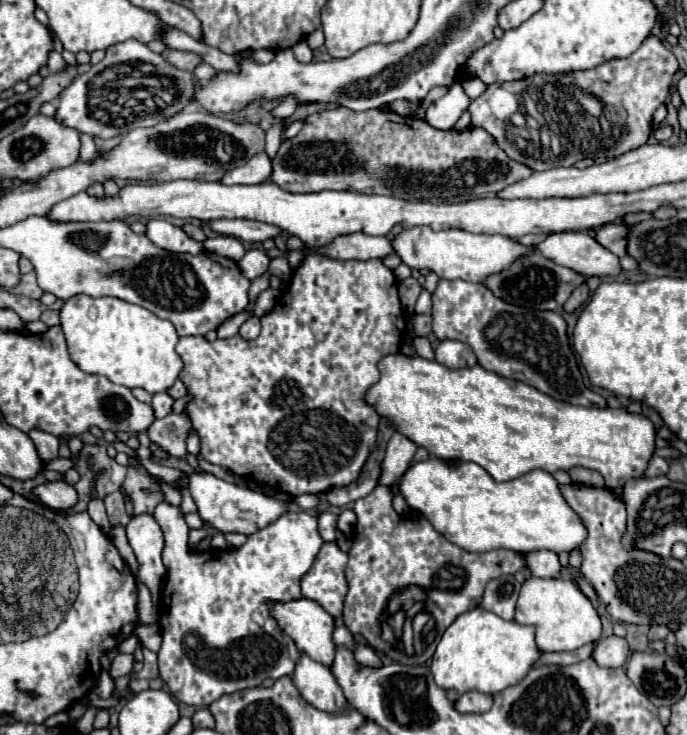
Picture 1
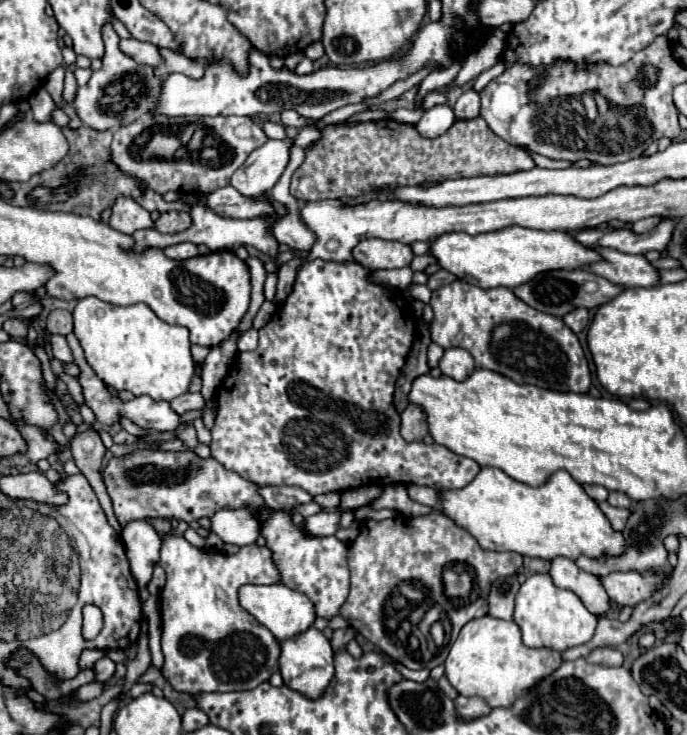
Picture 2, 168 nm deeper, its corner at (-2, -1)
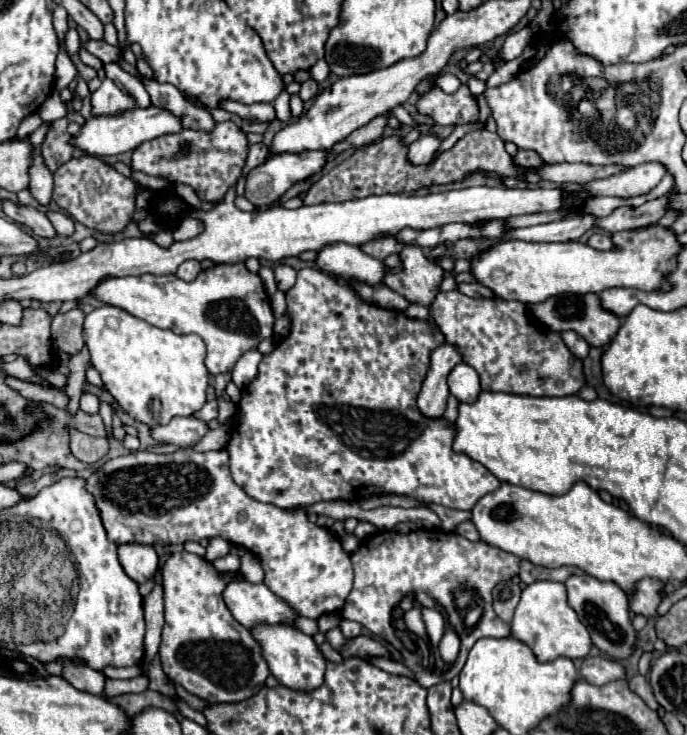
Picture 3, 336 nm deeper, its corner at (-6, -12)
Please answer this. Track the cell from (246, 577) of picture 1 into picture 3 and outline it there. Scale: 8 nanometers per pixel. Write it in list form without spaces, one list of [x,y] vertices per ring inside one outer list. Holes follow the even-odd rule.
[[[175,552],[169,556],[163,570],[163,592],[165,592],[165,626],[159,646],[159,656],[165,674],[181,684],[189,694],[199,696],[207,702],[241,702],[255,696],[269,676],[269,666],[263,658],[261,644],[241,626],[229,612],[223,600],[223,590],[227,588],[225,572],[217,570],[205,558],[189,552]]]

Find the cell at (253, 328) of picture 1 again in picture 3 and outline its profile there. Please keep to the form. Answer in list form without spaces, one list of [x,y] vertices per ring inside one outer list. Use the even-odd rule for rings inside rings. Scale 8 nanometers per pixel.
[[[249,350],[237,360],[237,364],[233,366],[233,382],[237,388],[247,386],[257,376],[257,366],[261,358],[263,354],[259,350]]]

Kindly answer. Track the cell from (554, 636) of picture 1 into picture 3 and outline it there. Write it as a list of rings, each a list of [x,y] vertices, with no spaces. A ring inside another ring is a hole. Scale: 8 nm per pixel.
[[[533,582],[521,592],[515,618],[511,622],[511,636],[525,642],[539,662],[549,662],[559,656],[565,658],[587,658],[593,642],[587,628],[581,624],[573,608],[567,606],[567,592],[561,582]]]

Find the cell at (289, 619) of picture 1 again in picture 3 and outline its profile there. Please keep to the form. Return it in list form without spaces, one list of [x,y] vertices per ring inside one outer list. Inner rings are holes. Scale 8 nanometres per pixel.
[[[235,580],[227,584],[225,604],[233,618],[249,630],[259,624],[295,626],[299,618],[297,610],[275,596],[265,584],[251,584],[247,580]]]

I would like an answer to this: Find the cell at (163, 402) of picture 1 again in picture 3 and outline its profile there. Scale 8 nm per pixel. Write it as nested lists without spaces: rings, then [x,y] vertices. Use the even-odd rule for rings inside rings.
[[[217,400],[205,402],[205,404],[203,404],[203,408],[201,408],[201,410],[197,410],[193,416],[195,416],[195,418],[199,418],[199,420],[203,420],[203,422],[209,422],[209,420],[217,418]]]

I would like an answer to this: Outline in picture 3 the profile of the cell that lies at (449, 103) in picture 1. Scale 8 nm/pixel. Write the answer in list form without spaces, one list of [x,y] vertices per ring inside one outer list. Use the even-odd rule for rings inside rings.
[[[423,134],[409,146],[409,162],[427,164],[433,160],[437,148],[441,146],[441,138],[435,134]]]

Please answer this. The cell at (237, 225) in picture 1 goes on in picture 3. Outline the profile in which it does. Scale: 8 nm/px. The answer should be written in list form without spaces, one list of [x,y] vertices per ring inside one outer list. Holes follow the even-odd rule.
[[[329,244],[317,252],[315,264],[333,276],[357,278],[369,286],[383,282],[383,262],[351,244]]]

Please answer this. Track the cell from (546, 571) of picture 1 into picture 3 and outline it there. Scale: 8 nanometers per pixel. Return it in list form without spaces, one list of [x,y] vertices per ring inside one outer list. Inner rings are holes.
[[[571,576],[565,582],[567,588],[567,600],[569,606],[577,612],[579,620],[585,624],[585,628],[591,634],[593,644],[607,652],[611,658],[627,658],[633,652],[633,644],[635,644],[635,630],[631,626],[629,620],[629,606],[627,606],[627,596],[625,592],[613,584],[613,582],[601,582],[593,576]]]

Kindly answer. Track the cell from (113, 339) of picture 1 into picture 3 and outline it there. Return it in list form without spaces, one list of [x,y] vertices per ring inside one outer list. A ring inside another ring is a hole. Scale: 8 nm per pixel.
[[[101,306],[95,308],[91,314],[87,314],[83,324],[83,334],[85,334],[85,344],[89,348],[91,364],[101,374],[105,390],[111,392],[113,398],[119,402],[119,406],[131,412],[129,416],[133,416],[135,420],[147,426],[169,424],[173,416],[191,416],[197,408],[205,404],[209,372],[203,364],[205,344],[199,336],[195,334],[179,336],[173,334],[171,330],[161,330],[115,306]]]

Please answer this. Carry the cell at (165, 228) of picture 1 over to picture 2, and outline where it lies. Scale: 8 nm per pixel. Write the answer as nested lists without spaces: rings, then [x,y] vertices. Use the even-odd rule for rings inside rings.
[[[179,243],[179,245],[167,247],[167,249],[165,249],[165,255],[167,255],[169,259],[177,259],[177,261],[191,259],[191,257],[197,255],[197,245],[193,245],[193,243]]]

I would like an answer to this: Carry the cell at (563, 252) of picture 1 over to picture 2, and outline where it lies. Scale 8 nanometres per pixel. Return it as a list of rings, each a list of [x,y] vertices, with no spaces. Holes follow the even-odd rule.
[[[595,247],[603,261],[593,263],[589,269],[607,281],[621,287],[655,287],[659,285],[659,269],[653,267],[645,255],[627,255],[615,249]]]

